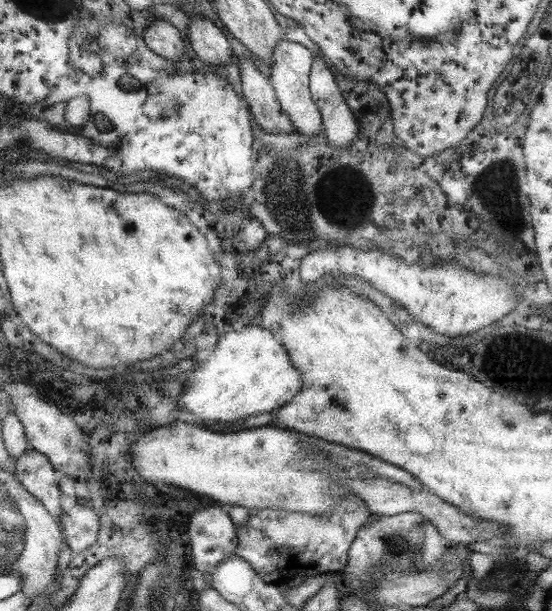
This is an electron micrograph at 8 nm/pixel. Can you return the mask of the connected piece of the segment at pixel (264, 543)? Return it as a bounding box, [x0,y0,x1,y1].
[234,494,372,584]

